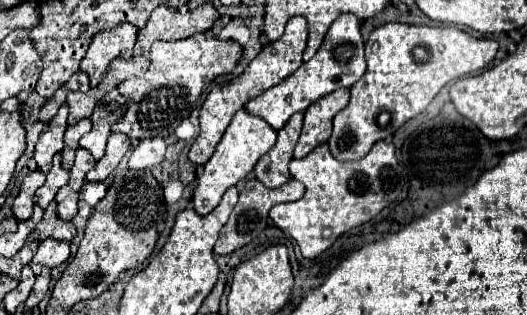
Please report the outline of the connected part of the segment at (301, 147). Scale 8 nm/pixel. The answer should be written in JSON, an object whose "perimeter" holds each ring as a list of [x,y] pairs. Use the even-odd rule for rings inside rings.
{"perimeter":[[[339,88],[333,94],[317,100],[315,104],[311,104],[307,108],[303,130],[301,130],[301,138],[299,138],[299,142],[295,146],[295,152],[293,152],[295,158],[303,158],[315,146],[319,146],[319,144],[329,140],[333,116],[341,108],[345,108],[347,102],[349,102],[349,90],[347,88]]]}

